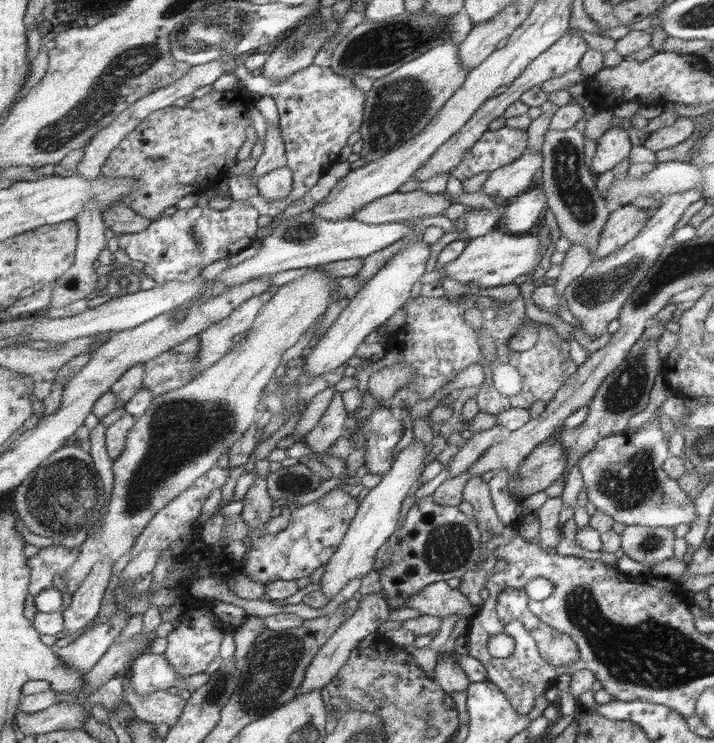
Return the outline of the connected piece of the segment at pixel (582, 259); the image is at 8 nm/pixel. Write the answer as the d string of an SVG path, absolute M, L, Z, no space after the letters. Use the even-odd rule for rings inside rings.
M574 243L568 251L565 252L564 260L561 263L561 273L557 277L556 283L553 285L562 300L564 300L566 287L573 280L582 276L592 261L593 258L592 254L589 252L589 248L584 245L577 245Z

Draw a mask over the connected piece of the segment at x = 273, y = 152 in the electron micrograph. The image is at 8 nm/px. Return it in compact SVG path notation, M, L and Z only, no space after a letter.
M268 125L266 139L264 139L264 151L257 160L255 168L252 169L250 180L257 184L264 174L272 173L274 170L287 167L286 147L281 137L280 126Z

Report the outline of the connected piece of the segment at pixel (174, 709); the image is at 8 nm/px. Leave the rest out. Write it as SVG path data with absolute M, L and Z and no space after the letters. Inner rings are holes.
M131 679L127 692L127 702L133 714L140 720L151 723L152 726L160 724L174 726L187 704L187 700L182 699L180 695L170 694L166 690L138 694L132 688Z

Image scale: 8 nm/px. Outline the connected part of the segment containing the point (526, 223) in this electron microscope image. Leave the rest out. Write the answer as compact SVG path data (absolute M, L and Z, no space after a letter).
M531 188L528 192L513 197L508 201L506 213L498 221L497 230L506 231L506 234L523 235L530 232L532 226L540 222L542 211L547 208L547 195L542 188Z

